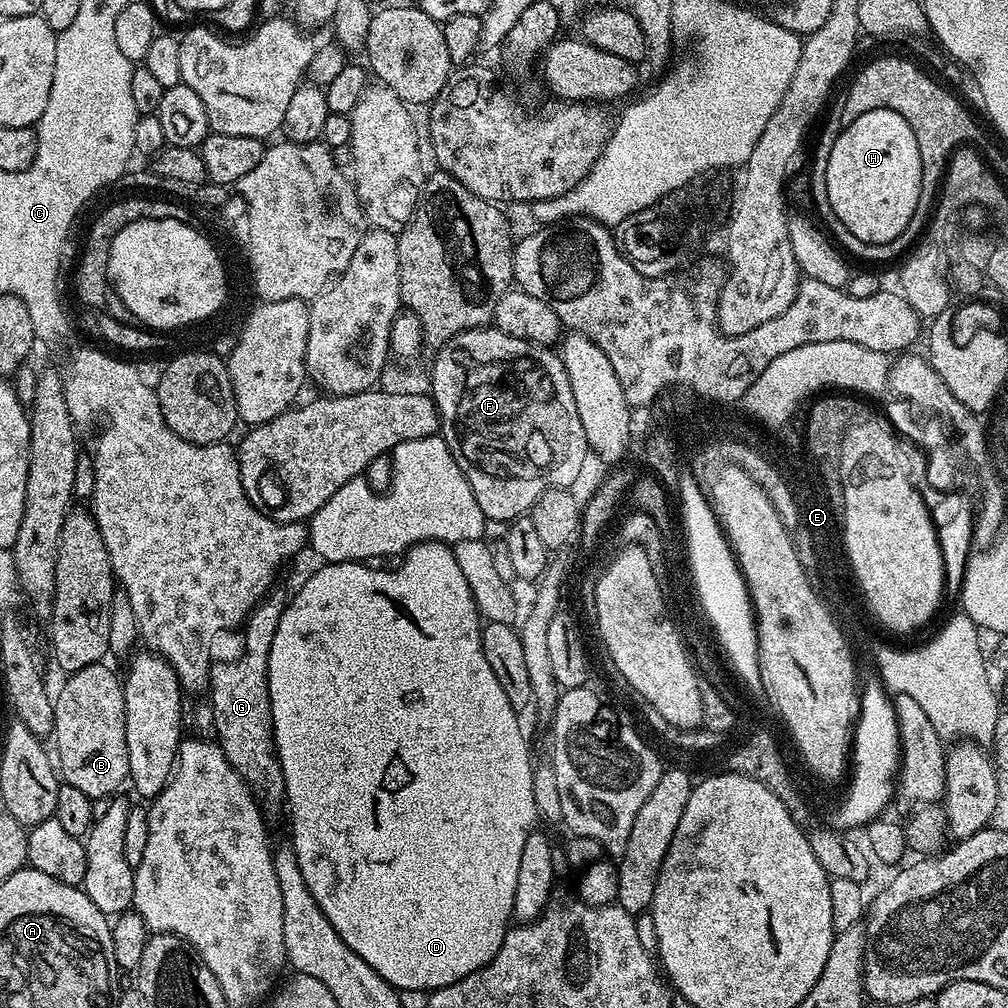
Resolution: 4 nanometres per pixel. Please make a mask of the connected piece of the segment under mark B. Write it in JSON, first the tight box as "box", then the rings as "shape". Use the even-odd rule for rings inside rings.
{"box":[53,662,129,799],"shape":[[[98,662],[83,667],[71,673],[55,693],[53,704],[55,706],[55,726],[53,728],[53,739],[56,740],[56,758],[58,768],[67,784],[77,787],[82,794],[96,799],[115,795],[121,788],[123,782],[129,777],[129,754],[126,749],[125,734],[125,698],[123,683],[119,673],[117,674],[107,663]]]}

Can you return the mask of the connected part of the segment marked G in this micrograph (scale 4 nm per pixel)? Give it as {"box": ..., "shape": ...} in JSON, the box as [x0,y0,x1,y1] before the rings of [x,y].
{"box":[208,590,286,805],"shape":[[[277,590],[268,595],[253,608],[242,625],[244,632],[244,649],[237,660],[228,660],[225,664],[213,663],[208,673],[210,693],[212,692],[212,724],[216,727],[220,749],[226,754],[230,766],[241,776],[252,790],[253,796],[261,805],[285,803],[284,775],[279,758],[276,757],[276,742],[272,738],[272,711],[268,697],[268,655],[270,642],[274,642],[274,630],[278,630],[278,618],[282,618],[286,596]]]}

